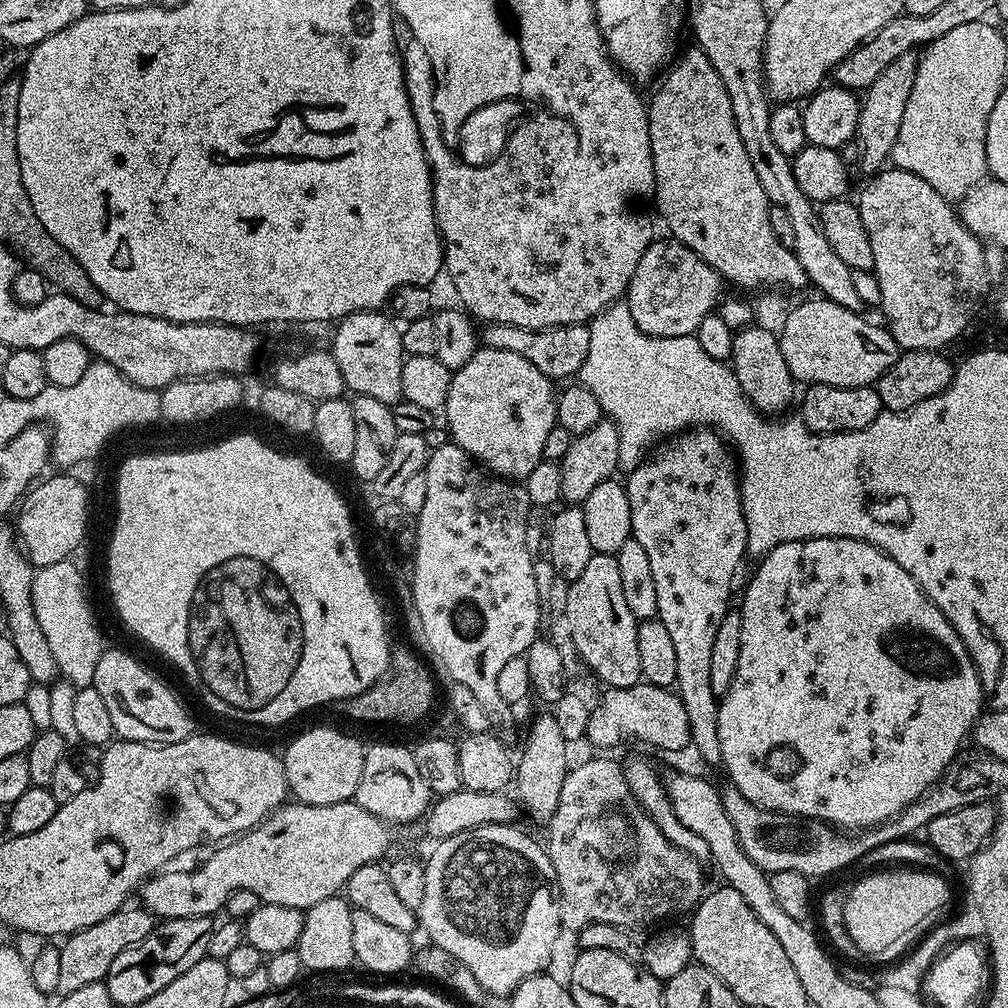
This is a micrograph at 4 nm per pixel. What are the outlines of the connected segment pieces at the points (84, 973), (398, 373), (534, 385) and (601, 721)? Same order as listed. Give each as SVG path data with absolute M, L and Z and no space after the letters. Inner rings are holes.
M143 906L132 907L122 907L114 914L110 914L110 918L102 918L102 922L86 926L86 930L78 930L70 936L63 937L61 944L64 945L60 948L60 957L55 957L54 960L59 975L56 992L60 996L71 994L72 991L87 986L90 982L107 981L114 958L118 958L122 950L145 940L156 929L157 917Z
M380 310L355 312L343 316L335 325L330 351L338 370L342 370L344 387L349 393L378 398L389 406L404 399L402 394L402 366L406 353L400 337L401 329L391 315ZM397 327L397 328L396 328Z
M477 347L474 358L466 362L459 370L452 373L450 390L444 403L443 415L448 415L448 428L452 431L451 439L465 454L472 457L477 465L483 466L489 473L497 477L522 482L544 459L542 446L550 430L557 427L556 401L557 389L538 366L526 362L518 354L510 354L510 350L494 350Z
M641 682L625 688L608 688L605 693L600 700L600 708L592 708L587 743L597 744L600 748L612 748L619 742L620 736L633 736L664 752L680 752L691 745L690 717L686 714L686 706L679 692Z

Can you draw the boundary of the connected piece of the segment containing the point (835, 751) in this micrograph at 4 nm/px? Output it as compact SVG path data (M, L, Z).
M841 536L791 540L770 549L757 564L760 565L744 592L744 601L738 605L742 618L742 650L738 650L738 670L734 670L730 690L726 690L726 694L718 700L718 742L722 742L722 768L732 779L729 780L731 787L737 788L742 798L754 802L759 808L822 820L840 830L868 830L864 828L891 821L907 804L932 787L948 769L950 762L961 755L964 740L966 744L972 727L982 715L986 693L964 639L956 633L946 614L942 614L942 610L938 610L938 606L934 606L931 598L921 590L918 582L914 582L914 578L906 574L894 558L865 540Z

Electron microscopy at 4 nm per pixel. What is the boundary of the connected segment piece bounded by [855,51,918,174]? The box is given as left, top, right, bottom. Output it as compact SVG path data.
M915 51L902 54L902 58L894 58L894 62L890 62L890 66L886 66L886 70L882 70L882 74L878 74L878 78L874 78L874 82L870 82L870 86L863 89L855 139L860 140L860 164L868 174L881 171L889 163L898 130L902 130L902 117L906 114L906 102L910 102L910 90L914 90L917 67L918 56Z

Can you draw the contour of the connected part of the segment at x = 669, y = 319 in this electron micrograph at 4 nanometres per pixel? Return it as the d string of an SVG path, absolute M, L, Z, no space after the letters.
M656 238L638 261L634 278L630 278L626 303L638 330L662 338L690 336L696 333L702 318L717 311L722 300L720 284L722 277L694 250L671 238Z

